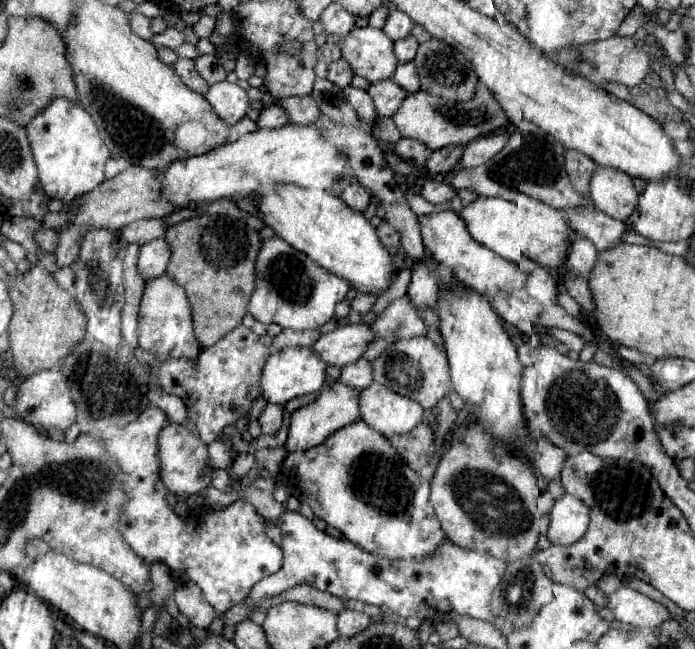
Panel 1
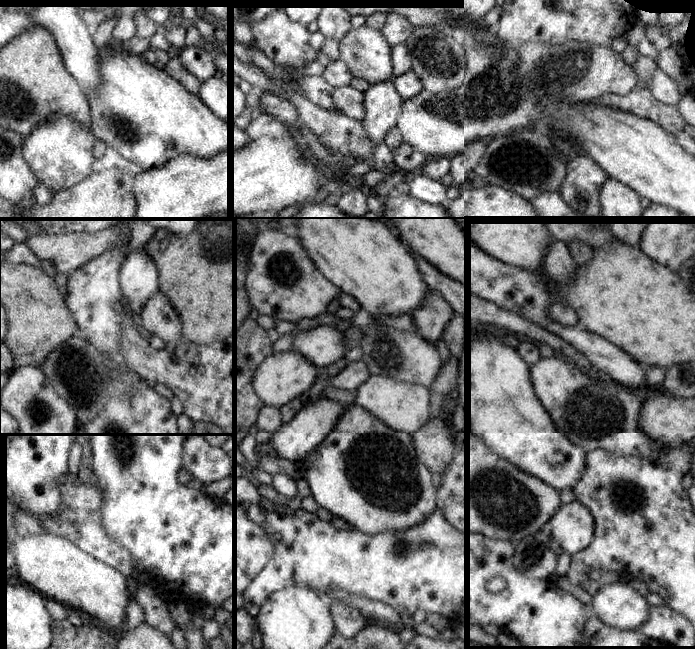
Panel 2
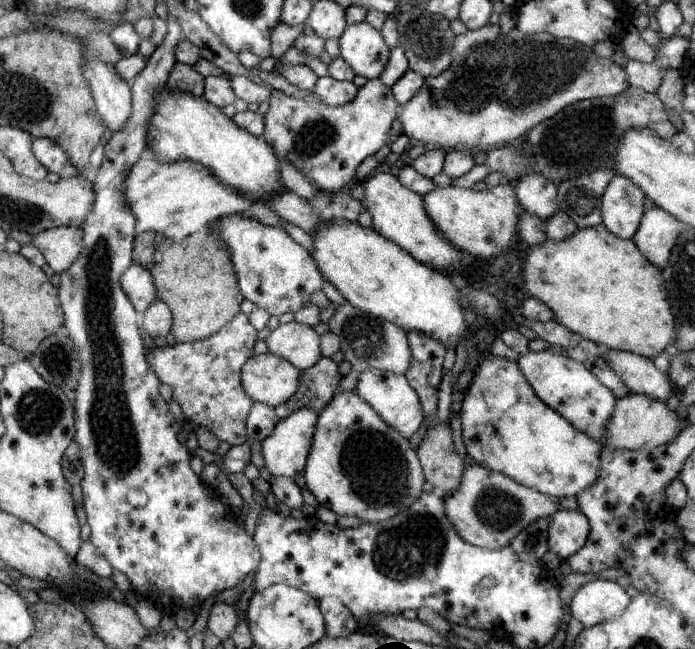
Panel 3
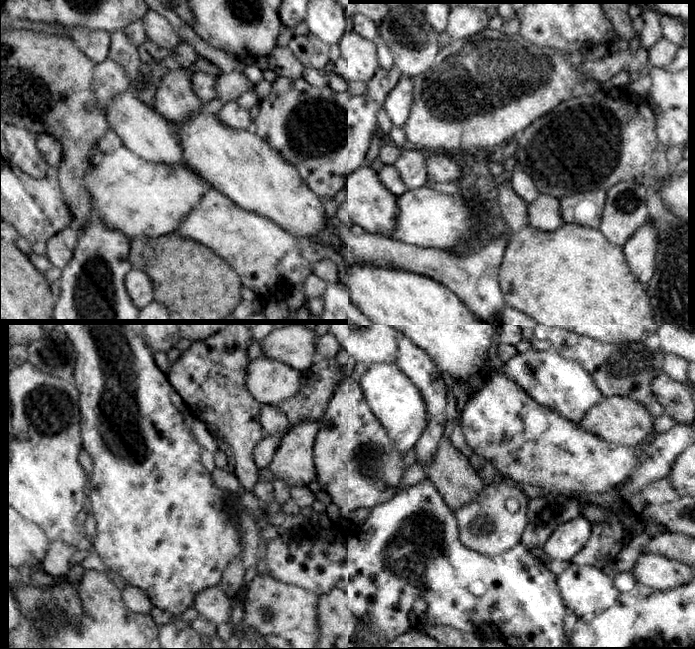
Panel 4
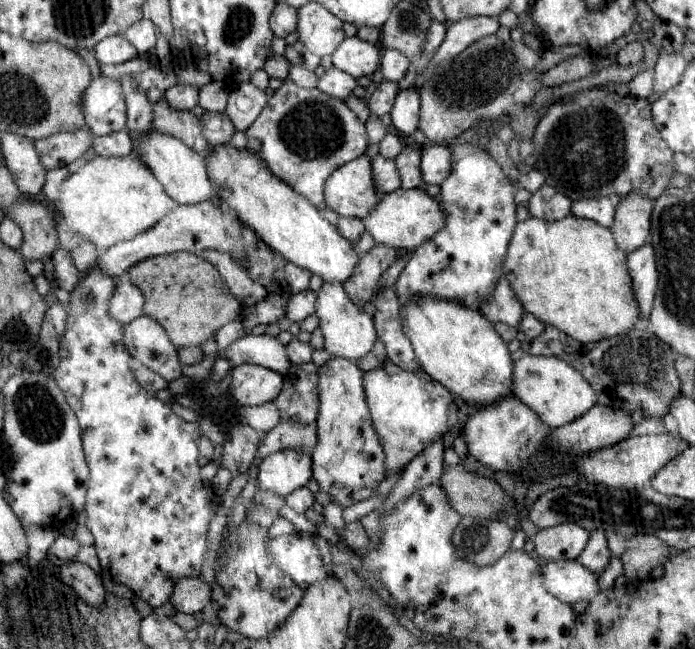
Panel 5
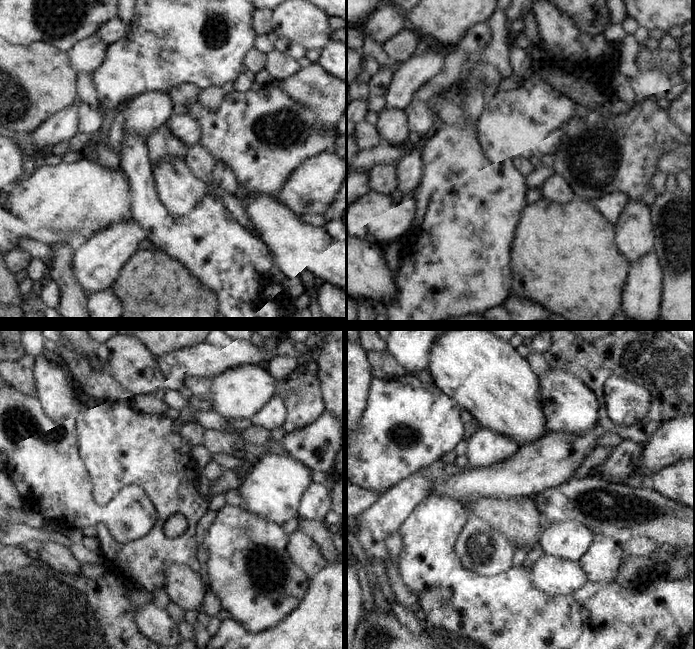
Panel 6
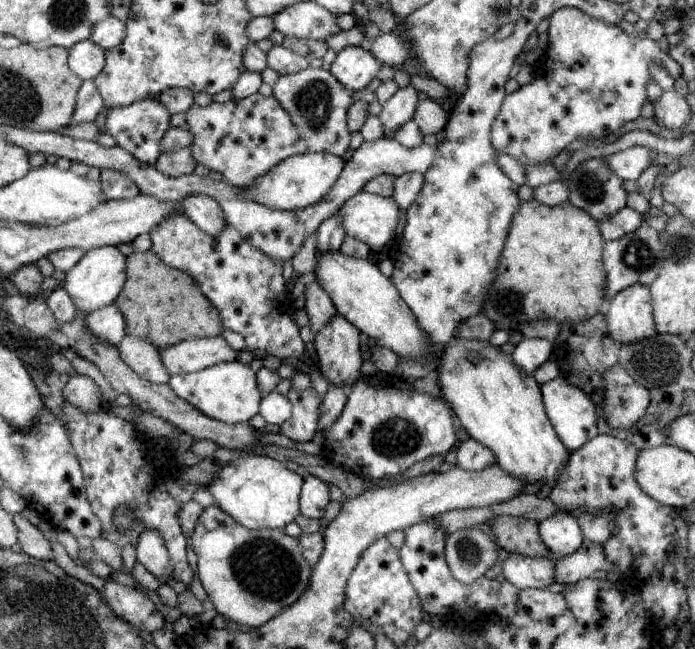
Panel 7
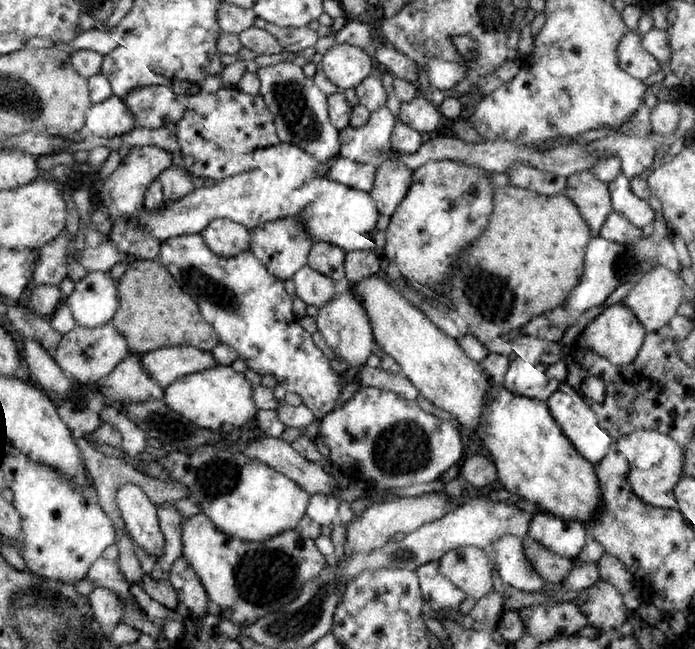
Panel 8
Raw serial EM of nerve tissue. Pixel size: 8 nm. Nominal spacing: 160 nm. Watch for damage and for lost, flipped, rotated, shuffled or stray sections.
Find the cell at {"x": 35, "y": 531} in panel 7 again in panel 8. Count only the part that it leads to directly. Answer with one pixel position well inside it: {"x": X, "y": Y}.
{"x": 6, "y": 517}

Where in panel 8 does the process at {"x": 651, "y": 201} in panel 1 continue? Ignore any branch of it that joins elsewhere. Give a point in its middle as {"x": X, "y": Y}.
{"x": 617, "y": 335}

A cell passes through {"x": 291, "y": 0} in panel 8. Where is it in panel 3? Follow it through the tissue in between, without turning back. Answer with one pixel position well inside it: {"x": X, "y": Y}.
{"x": 328, "y": 19}

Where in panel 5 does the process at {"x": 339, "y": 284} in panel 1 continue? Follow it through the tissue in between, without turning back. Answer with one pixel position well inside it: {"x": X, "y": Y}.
{"x": 198, "y": 228}

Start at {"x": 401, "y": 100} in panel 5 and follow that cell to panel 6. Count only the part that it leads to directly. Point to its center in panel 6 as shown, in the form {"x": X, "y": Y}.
{"x": 392, "y": 124}

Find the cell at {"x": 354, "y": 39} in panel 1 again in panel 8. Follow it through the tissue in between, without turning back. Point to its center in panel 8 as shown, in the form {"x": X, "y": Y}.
{"x": 348, "y": 66}

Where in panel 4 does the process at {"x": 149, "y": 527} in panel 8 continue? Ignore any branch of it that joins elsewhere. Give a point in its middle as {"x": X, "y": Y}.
{"x": 214, "y": 605}

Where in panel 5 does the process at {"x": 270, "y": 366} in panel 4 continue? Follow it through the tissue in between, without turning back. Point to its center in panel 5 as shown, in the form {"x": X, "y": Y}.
{"x": 250, "y": 385}

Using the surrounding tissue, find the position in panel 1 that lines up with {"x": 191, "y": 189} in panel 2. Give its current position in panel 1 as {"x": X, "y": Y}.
{"x": 198, "y": 190}

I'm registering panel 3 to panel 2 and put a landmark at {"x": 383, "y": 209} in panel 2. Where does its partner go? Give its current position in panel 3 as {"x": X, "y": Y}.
{"x": 381, "y": 202}

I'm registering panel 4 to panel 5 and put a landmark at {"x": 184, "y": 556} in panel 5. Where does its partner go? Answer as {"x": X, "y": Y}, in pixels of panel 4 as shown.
{"x": 192, "y": 555}

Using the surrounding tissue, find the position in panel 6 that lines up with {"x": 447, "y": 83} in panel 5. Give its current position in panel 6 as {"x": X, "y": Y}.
{"x": 433, "y": 82}

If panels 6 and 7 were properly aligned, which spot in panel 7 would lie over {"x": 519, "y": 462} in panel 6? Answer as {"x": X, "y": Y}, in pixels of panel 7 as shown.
{"x": 513, "y": 461}

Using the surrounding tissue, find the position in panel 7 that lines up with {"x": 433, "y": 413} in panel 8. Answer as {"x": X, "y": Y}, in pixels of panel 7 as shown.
{"x": 426, "y": 407}

